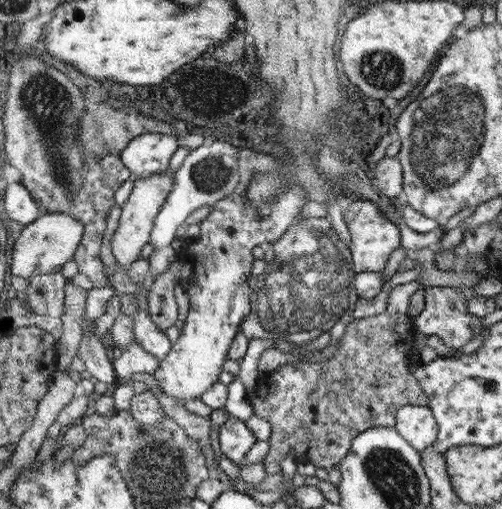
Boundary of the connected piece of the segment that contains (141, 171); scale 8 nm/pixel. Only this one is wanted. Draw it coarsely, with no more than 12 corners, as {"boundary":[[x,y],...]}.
{"boundary":[[146,133],[123,148],[134,178],[164,172],[175,133]]}

